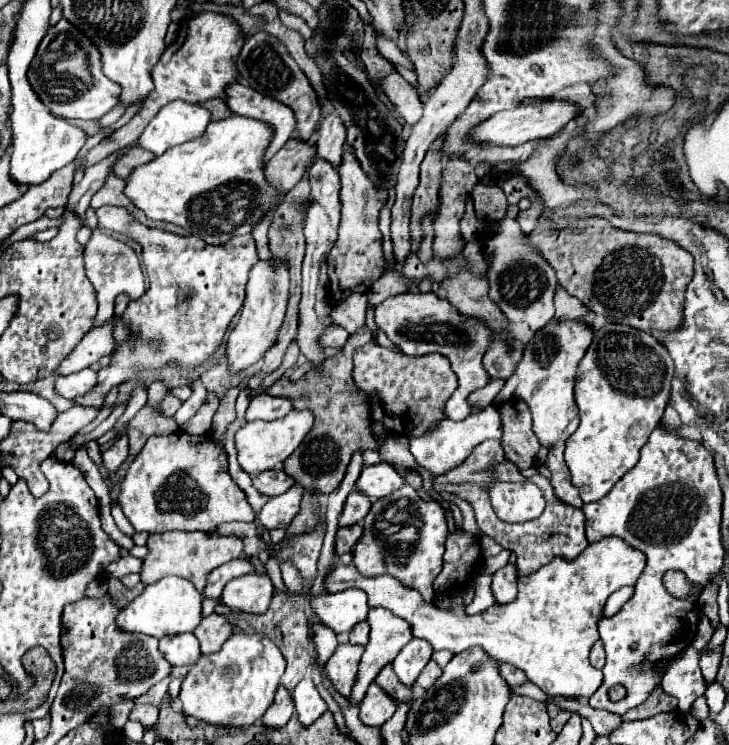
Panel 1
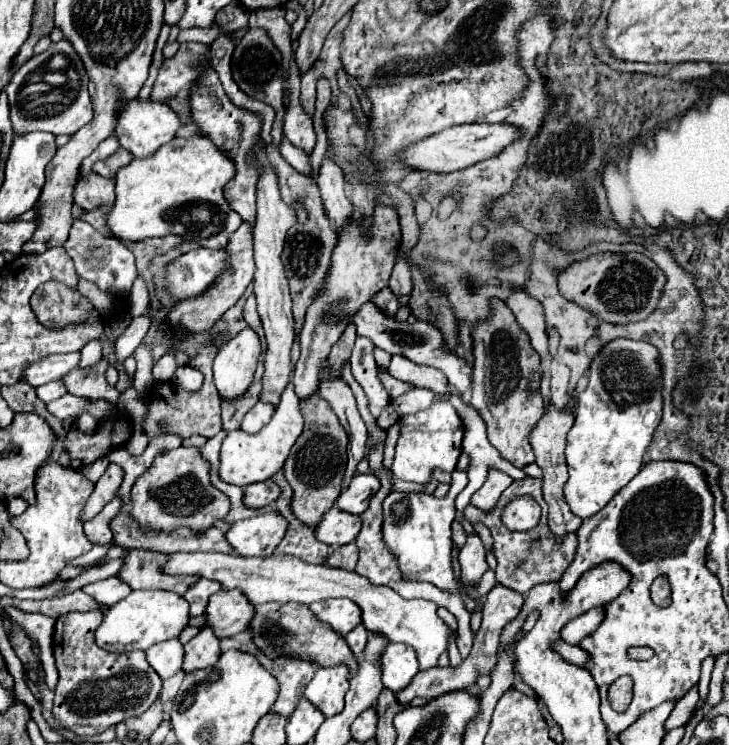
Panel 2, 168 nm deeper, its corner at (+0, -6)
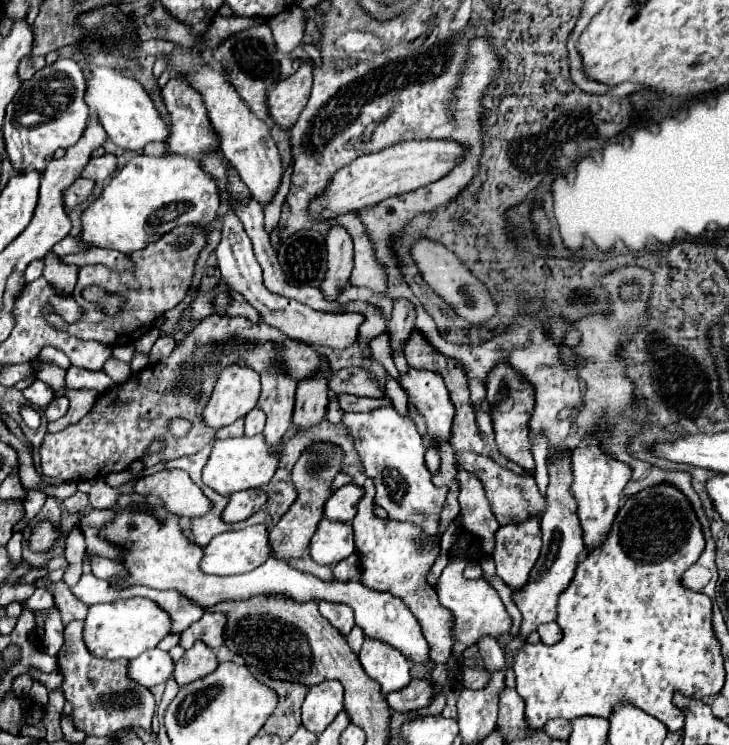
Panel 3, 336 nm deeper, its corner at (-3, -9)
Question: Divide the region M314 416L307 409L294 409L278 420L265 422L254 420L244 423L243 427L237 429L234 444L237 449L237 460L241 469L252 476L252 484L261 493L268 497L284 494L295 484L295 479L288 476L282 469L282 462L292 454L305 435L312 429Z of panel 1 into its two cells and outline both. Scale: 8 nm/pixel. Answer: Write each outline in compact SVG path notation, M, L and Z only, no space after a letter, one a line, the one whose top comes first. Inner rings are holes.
M307 409L291 410L287 416L278 420L269 422L254 420L244 423L243 427L237 429L234 437L239 466L252 477L262 474L265 470L280 467L282 462L285 462L285 459L304 441L313 423L313 413Z
M280 466L274 470L265 470L262 474L252 477L252 484L258 493L268 497L275 497L292 488L295 484L295 479L288 476Z

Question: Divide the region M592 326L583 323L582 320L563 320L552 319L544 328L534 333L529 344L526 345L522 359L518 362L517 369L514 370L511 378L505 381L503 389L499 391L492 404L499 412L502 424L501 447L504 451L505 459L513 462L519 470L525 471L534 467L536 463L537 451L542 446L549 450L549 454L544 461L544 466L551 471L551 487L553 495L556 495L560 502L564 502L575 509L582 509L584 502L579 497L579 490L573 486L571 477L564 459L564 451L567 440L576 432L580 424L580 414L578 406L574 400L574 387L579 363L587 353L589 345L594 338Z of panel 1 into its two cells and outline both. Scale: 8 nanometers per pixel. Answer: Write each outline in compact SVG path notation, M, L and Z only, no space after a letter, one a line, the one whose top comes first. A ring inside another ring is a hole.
M552 319L544 328L534 333L529 344L526 345L522 359L518 362L511 378L505 381L503 389L499 391L492 404L505 402L513 396L522 398L530 408L532 414L532 429L537 436L540 447L547 448L549 454L544 466L551 471L551 487L553 495L560 502L564 502L575 509L582 509L584 502L579 497L579 490L573 486L564 459L567 440L576 432L580 424L578 406L574 400L574 387L579 363L587 353L594 338L592 326L582 320Z
M509 398L494 405L502 424L501 447L505 459L513 462L519 470L534 467L540 449L537 436L532 429L532 414L522 398Z

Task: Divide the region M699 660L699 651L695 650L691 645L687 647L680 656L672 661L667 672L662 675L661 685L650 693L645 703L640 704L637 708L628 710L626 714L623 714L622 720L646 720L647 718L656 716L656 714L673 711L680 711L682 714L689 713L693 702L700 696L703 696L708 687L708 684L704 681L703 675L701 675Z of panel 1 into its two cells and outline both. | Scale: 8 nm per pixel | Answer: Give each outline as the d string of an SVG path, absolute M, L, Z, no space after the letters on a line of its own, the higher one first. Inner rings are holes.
M690 645L662 675L663 693L677 699L678 711L682 714L691 711L693 702L703 696L708 687L701 675L699 660L699 651Z
M661 685L652 693L645 703L640 704L637 708L628 710L626 714L623 714L623 721L636 721L646 720L656 714L665 712L678 711L678 701L674 697L671 697L663 693Z

